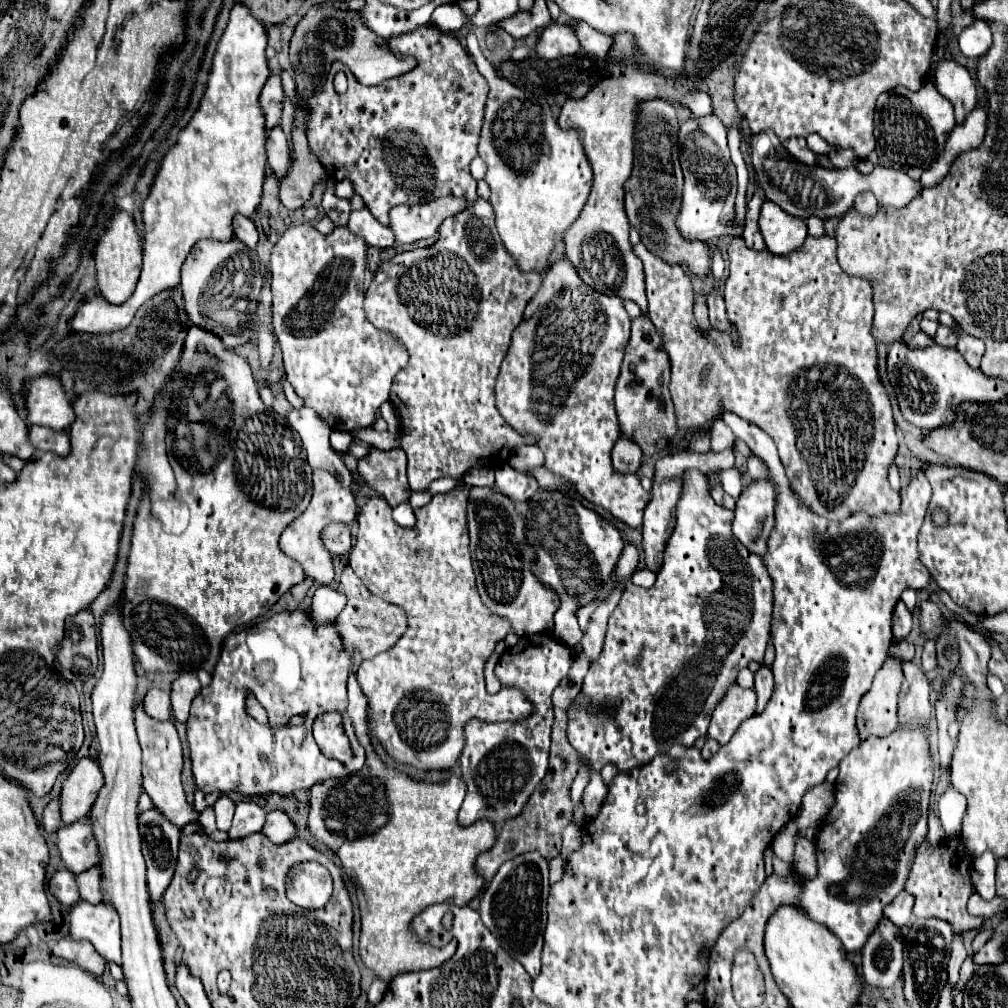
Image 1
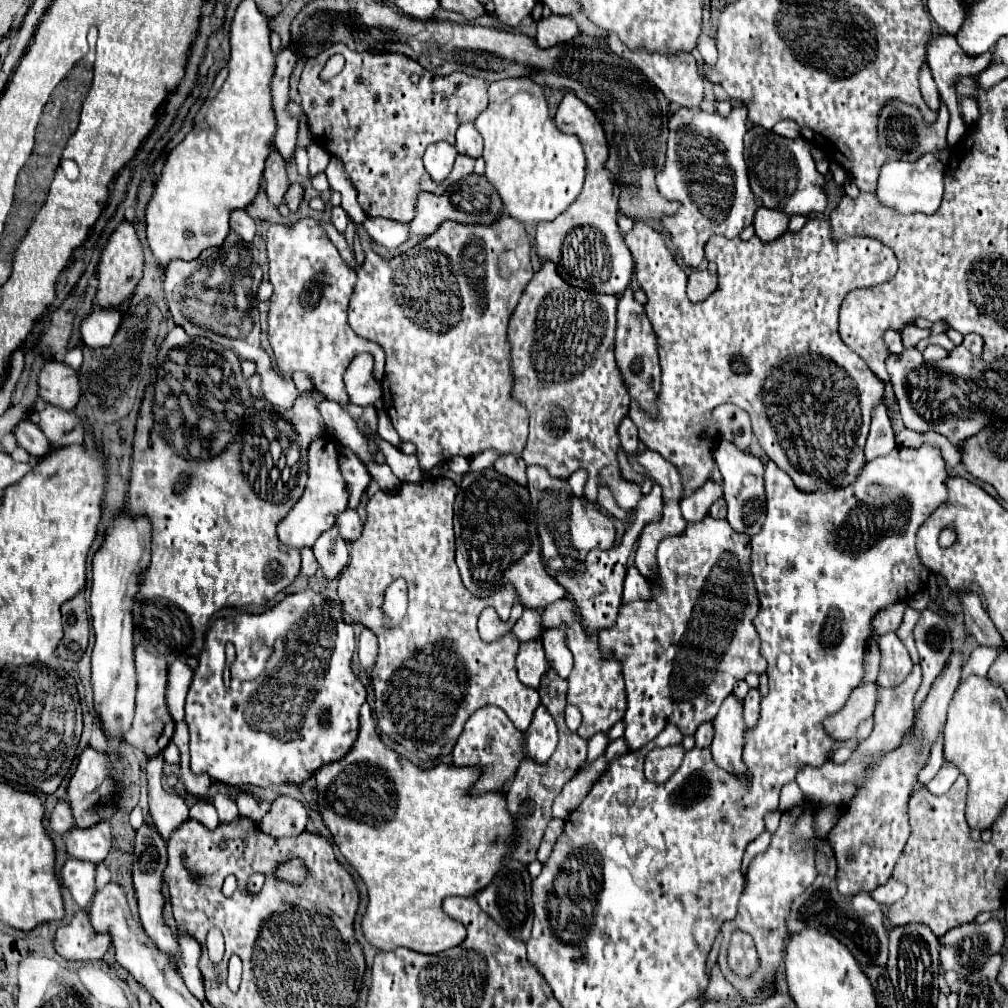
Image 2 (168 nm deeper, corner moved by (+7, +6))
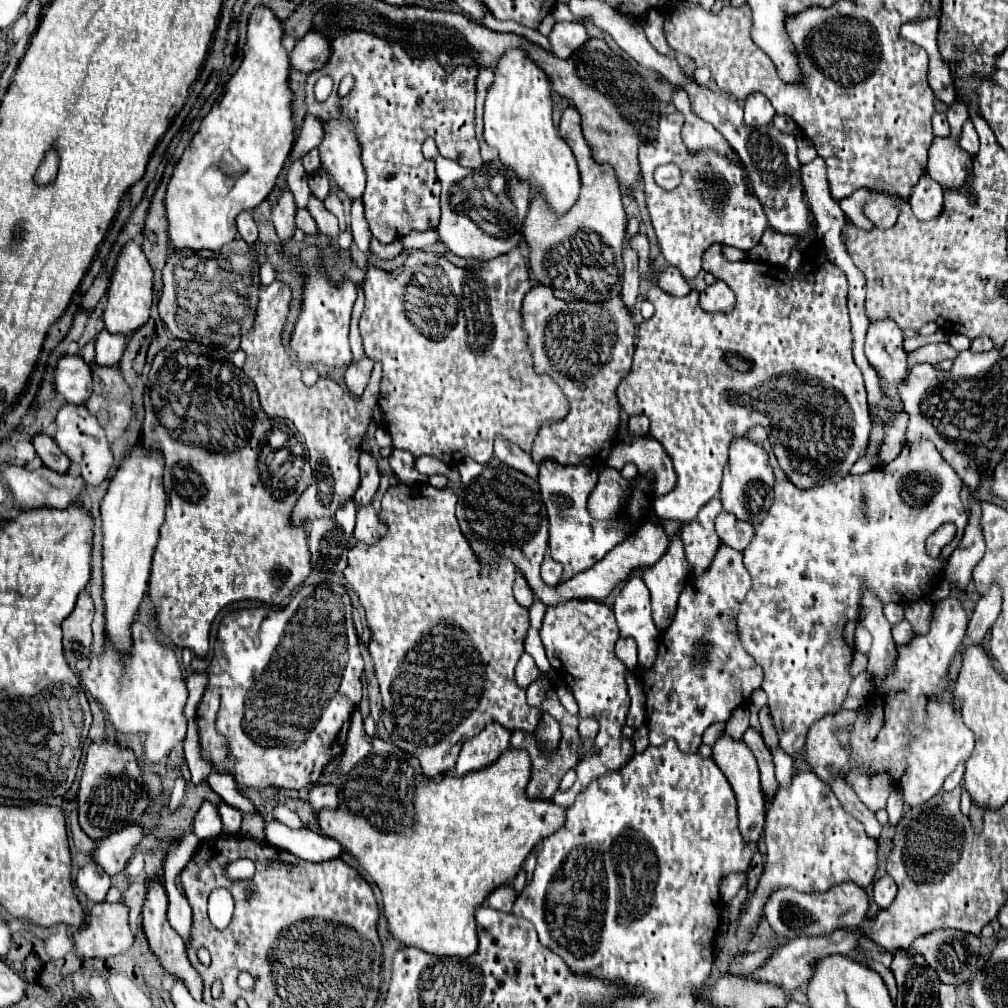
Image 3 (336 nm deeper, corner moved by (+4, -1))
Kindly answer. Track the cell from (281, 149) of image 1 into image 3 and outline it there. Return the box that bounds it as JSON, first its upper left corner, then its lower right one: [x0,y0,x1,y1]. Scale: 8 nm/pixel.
[272,190,296,246]

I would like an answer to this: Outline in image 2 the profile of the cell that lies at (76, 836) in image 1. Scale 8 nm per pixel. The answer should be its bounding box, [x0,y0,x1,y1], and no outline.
[65,821,111,863]

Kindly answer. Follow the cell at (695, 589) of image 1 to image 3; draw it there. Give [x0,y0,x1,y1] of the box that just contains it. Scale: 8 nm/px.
[642,546,762,752]

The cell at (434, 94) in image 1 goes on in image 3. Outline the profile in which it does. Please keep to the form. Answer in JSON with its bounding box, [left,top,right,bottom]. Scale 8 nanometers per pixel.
[308,32,482,244]

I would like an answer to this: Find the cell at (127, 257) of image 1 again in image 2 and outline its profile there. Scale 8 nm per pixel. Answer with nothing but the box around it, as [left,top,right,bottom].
[97,221,143,307]

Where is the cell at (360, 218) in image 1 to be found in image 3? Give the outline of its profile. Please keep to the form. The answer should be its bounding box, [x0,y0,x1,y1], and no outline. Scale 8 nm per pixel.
[402,230,438,250]

